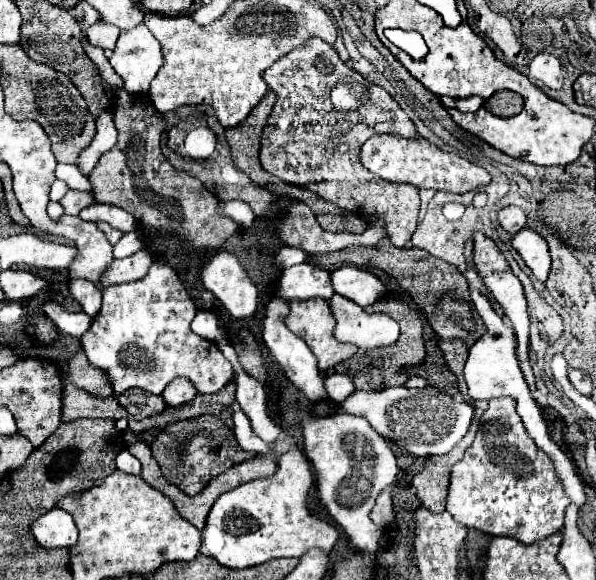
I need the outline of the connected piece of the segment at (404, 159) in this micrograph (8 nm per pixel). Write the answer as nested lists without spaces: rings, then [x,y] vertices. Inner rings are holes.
[[[375,136],[367,140],[361,148],[361,162],[365,168],[369,168],[373,174],[381,176],[383,180],[391,182],[407,182],[417,188],[431,188],[431,190],[445,190],[445,192],[473,192],[485,186],[491,176],[485,168],[479,168],[477,164],[457,156],[447,154],[427,142],[425,138],[407,140],[401,136]]]

